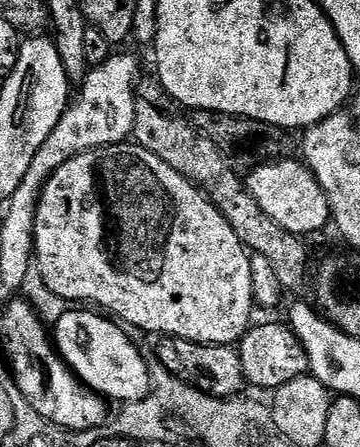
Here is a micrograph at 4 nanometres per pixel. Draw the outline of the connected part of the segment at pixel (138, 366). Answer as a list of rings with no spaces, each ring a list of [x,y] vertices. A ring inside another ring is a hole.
[[[93,310],[81,311],[85,312],[65,312],[57,320],[55,343],[66,364],[98,396],[120,402],[145,400],[149,392],[149,368],[138,345],[119,328],[116,319]]]

